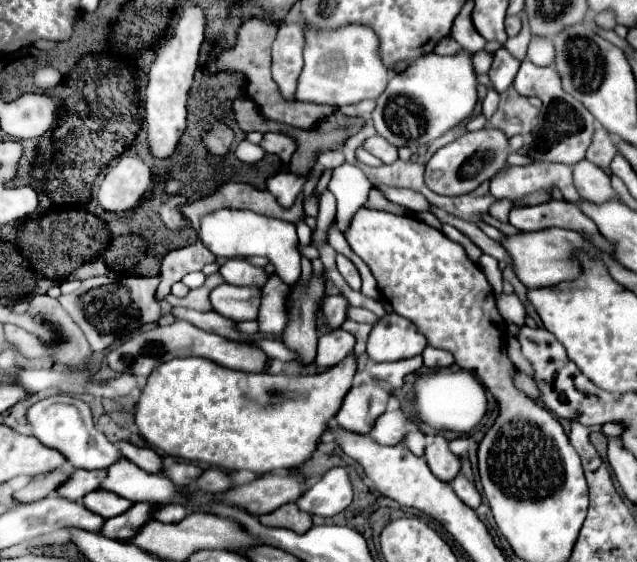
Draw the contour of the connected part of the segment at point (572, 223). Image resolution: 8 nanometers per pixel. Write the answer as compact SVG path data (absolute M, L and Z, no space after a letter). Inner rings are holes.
M549 201L535 207L513 207L509 223L519 231L541 231L547 227L573 229L577 233L597 233L597 225L569 201Z

